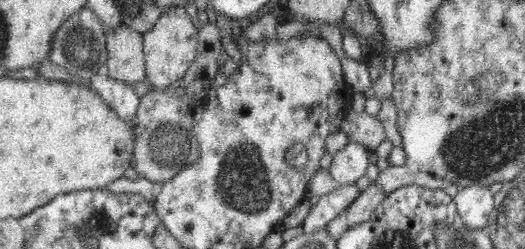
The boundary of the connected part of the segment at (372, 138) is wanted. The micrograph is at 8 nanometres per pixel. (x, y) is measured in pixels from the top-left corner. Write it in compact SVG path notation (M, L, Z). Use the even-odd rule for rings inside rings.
M350 110L341 121L340 128L349 140L362 144L372 155L377 146L386 140L383 123L366 111L357 113Z

